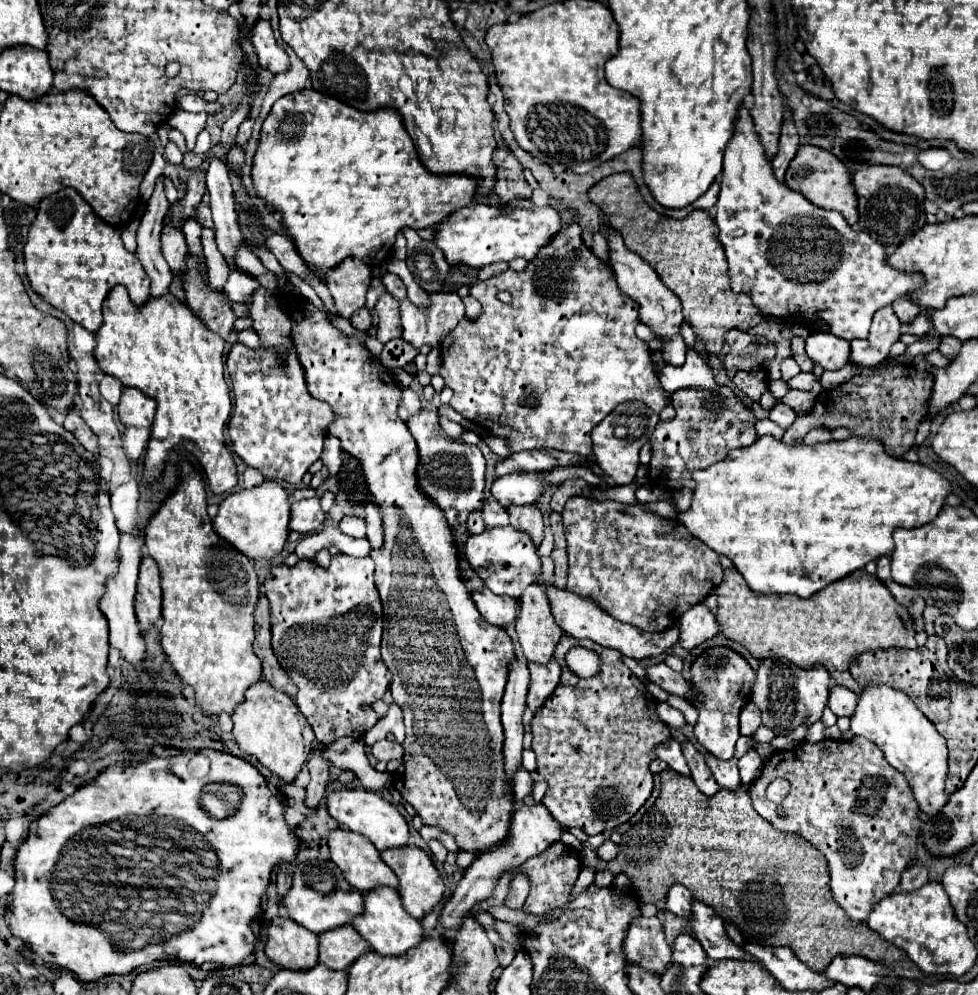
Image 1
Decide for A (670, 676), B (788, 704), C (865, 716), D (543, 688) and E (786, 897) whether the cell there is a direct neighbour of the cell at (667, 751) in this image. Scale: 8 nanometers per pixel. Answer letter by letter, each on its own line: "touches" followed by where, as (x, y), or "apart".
A: apart
B: apart
C: apart
D: apart
E: touches (678, 772)

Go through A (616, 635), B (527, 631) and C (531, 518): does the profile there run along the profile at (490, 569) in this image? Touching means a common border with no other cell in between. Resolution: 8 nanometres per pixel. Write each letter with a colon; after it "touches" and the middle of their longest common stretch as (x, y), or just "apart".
A: touches (541, 568)
B: touches (523, 591)
C: touches (525, 532)

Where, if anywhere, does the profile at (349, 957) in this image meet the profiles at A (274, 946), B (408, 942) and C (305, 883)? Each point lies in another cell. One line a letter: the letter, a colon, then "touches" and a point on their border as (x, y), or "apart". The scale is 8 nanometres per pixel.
A: touches (318, 948)
B: touches (362, 936)
C: touches (335, 928)

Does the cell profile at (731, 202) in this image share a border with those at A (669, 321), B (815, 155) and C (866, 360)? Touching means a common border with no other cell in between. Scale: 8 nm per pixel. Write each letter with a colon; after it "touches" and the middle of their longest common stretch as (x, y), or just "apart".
A: apart
B: touches (819, 206)
C: touches (870, 324)

